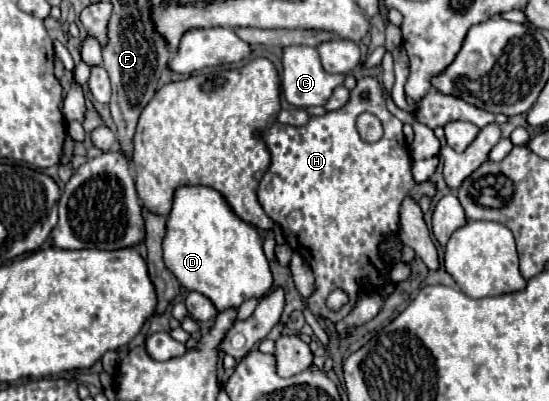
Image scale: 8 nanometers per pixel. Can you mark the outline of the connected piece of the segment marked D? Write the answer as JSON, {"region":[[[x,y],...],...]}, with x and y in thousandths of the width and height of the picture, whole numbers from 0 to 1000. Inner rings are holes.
{"region":[[[335,464],[317,484],[317,514],[302,549],[306,579],[295,603],[299,658],[324,693],[339,723],[364,728],[386,748],[397,778],[415,768],[434,768],[452,743],[477,743],[495,723],[495,678],[492,658],[477,628],[477,594],[459,559],[441,554],[401,479],[375,464]]]}

